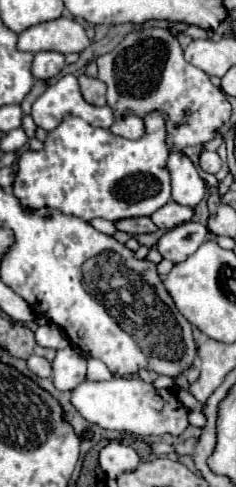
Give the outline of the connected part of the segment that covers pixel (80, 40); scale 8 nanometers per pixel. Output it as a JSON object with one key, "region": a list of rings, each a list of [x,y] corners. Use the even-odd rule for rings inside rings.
{"region":[[[57,18],[31,26],[19,34],[19,50],[23,52],[59,52],[59,54],[81,54],[89,46],[85,28],[73,18]]]}

